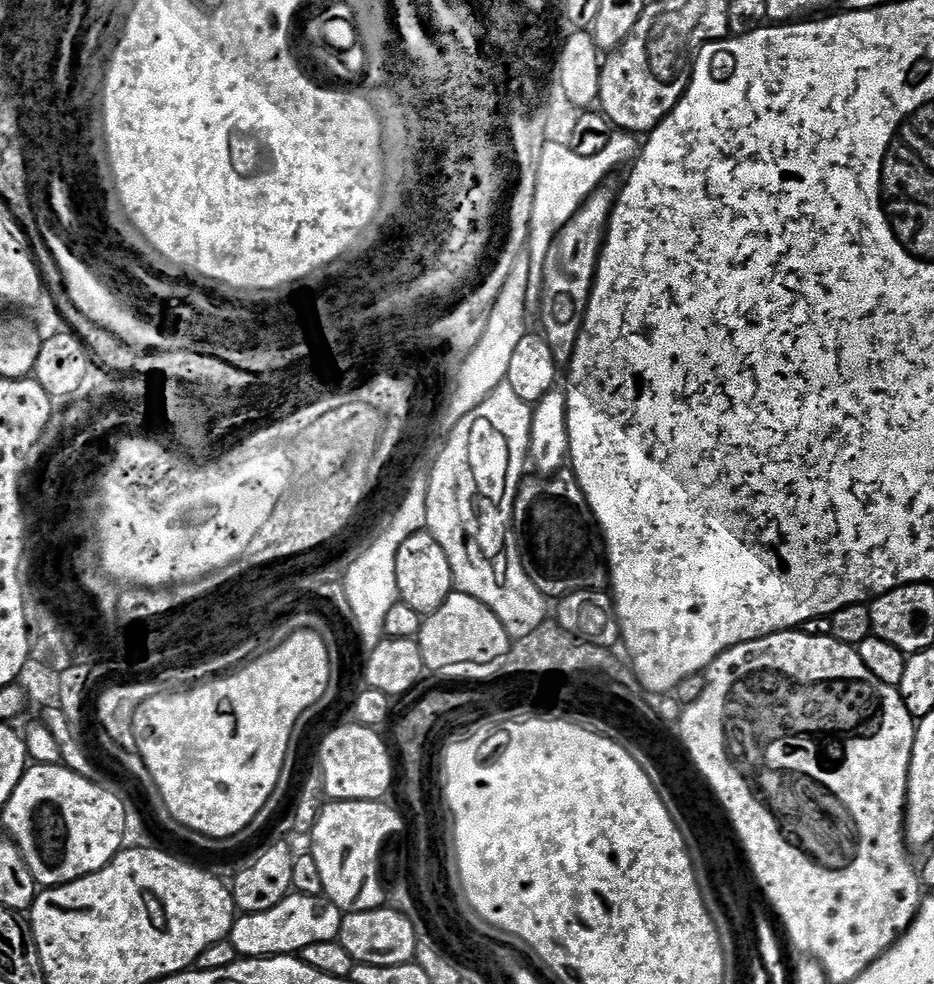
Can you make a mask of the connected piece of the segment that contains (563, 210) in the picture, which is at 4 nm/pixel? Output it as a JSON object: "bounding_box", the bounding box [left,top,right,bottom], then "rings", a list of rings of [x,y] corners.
{"bounding_box":[526,131,638,303],"rings":[[[617,131],[610,137],[606,148],[598,154],[587,157],[574,154],[567,143],[548,142],[542,150],[542,158],[538,167],[536,189],[534,190],[534,210],[530,213],[530,230],[528,231],[528,246],[526,259],[530,262],[530,286],[528,287],[529,303],[539,303],[544,295],[544,267],[550,254],[550,246],[554,246],[554,238],[578,214],[578,210],[605,183],[604,180],[615,168],[637,155],[638,140],[633,133]]]}

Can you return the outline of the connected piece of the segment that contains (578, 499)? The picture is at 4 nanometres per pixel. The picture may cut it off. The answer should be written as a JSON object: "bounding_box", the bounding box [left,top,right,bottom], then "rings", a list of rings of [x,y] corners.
{"bounding_box":[512,470,610,598],"rings":[[[561,470],[536,479],[540,480],[528,478],[520,485],[514,502],[512,526],[516,529],[516,541],[520,547],[522,562],[536,581],[538,590],[542,590],[545,598],[561,598],[574,591],[607,589],[610,577],[604,551],[604,537],[598,534],[596,519],[586,502],[586,494],[582,494],[578,486],[575,474],[571,470]]]}

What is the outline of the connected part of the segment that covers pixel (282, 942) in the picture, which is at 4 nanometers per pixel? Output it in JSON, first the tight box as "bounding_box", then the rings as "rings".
{"bounding_box":[230,894,344,958],"rings":[[[289,894],[278,906],[262,910],[262,914],[245,912],[232,921],[230,945],[240,958],[265,956],[290,956],[314,946],[314,942],[330,942],[337,939],[344,913],[324,896]]]}

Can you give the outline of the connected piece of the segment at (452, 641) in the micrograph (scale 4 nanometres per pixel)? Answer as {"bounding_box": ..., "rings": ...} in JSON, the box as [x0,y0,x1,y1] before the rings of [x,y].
{"bounding_box":[418,590,514,674],"rings":[[[453,590],[438,610],[423,617],[418,643],[425,669],[429,673],[444,674],[450,666],[463,666],[466,662],[494,662],[494,658],[502,658],[514,642],[490,606],[478,602],[478,598],[470,598],[470,594]]]}

